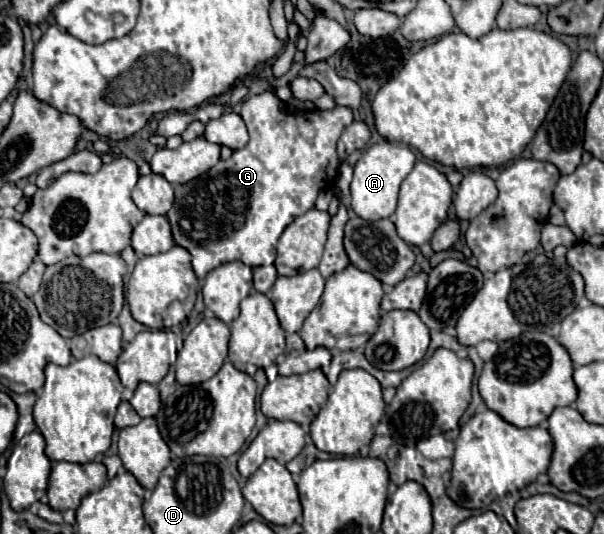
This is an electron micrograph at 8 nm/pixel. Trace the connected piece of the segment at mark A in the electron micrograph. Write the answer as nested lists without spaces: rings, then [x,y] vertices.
[[[379,142],[369,146],[363,156],[353,166],[351,180],[351,210],[365,220],[381,220],[389,218],[397,208],[397,192],[403,178],[413,170],[417,156],[405,144]]]

